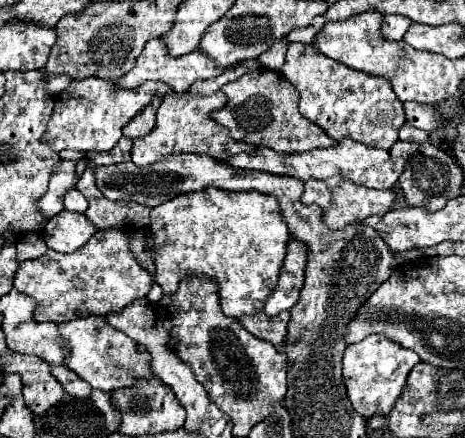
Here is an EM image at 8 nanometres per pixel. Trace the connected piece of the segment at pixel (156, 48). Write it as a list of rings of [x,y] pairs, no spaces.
[[[151,39],[151,41],[145,43],[143,53],[137,57],[135,69],[131,69],[129,73],[125,73],[125,77],[121,77],[119,81],[115,81],[113,85],[123,87],[123,89],[133,89],[137,85],[143,85],[145,81],[161,81],[161,83],[171,85],[177,93],[183,93],[193,81],[217,77],[221,71],[223,69],[217,69],[213,65],[213,61],[209,57],[205,57],[201,51],[193,51],[193,53],[187,53],[187,55],[181,55],[181,57],[171,57],[167,53],[167,49],[165,49],[165,45],[163,45],[161,39]]]

